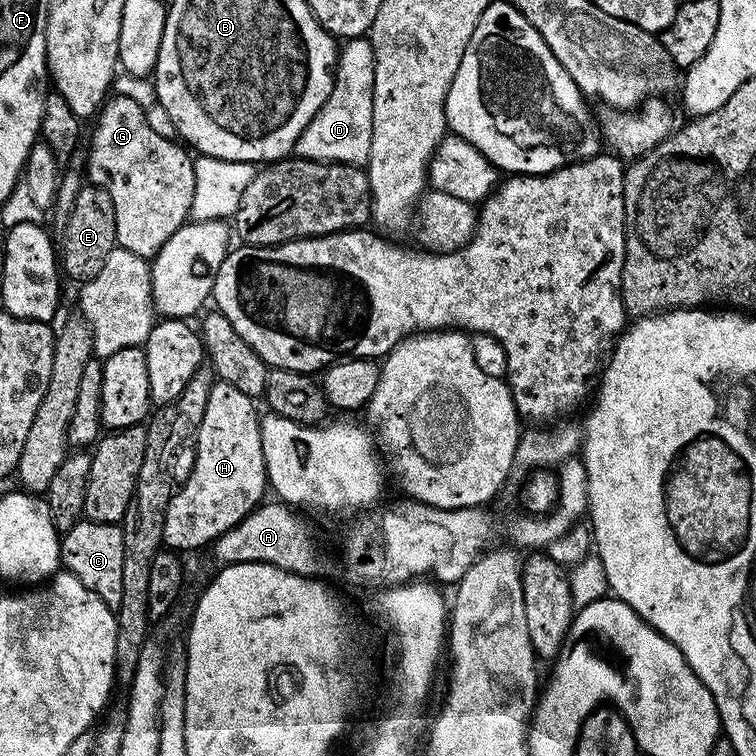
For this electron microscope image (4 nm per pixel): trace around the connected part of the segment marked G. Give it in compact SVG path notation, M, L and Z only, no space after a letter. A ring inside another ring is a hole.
M117 94L104 101L94 120L92 141L86 147L86 176L91 183L106 190L110 202L114 202L117 245L130 250L130 254L151 258L168 241L170 234L189 219L194 200L194 166L193 157L187 156L175 139L162 138L150 128L145 109L132 98Z

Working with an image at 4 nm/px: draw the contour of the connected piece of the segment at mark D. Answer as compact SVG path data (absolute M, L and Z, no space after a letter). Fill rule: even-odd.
M366 38L343 41L336 58L332 89L318 114L302 130L294 152L301 160L327 160L337 164L363 165L372 145L372 95L374 50Z

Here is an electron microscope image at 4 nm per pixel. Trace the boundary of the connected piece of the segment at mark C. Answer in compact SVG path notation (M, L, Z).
M81 518L60 538L60 563L86 590L98 594L113 610L122 602L122 530L120 524L103 524Z

